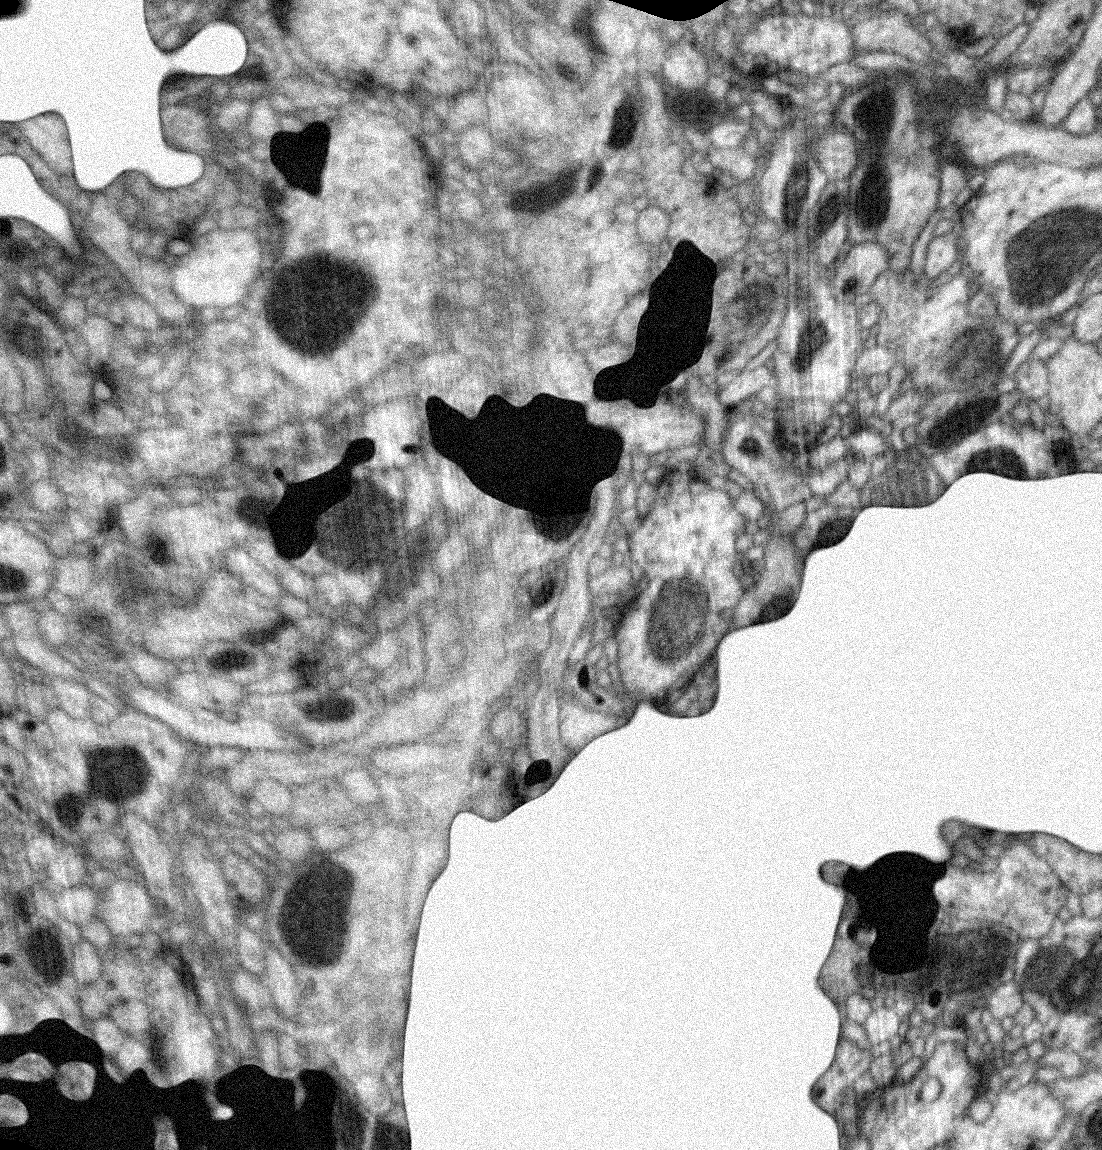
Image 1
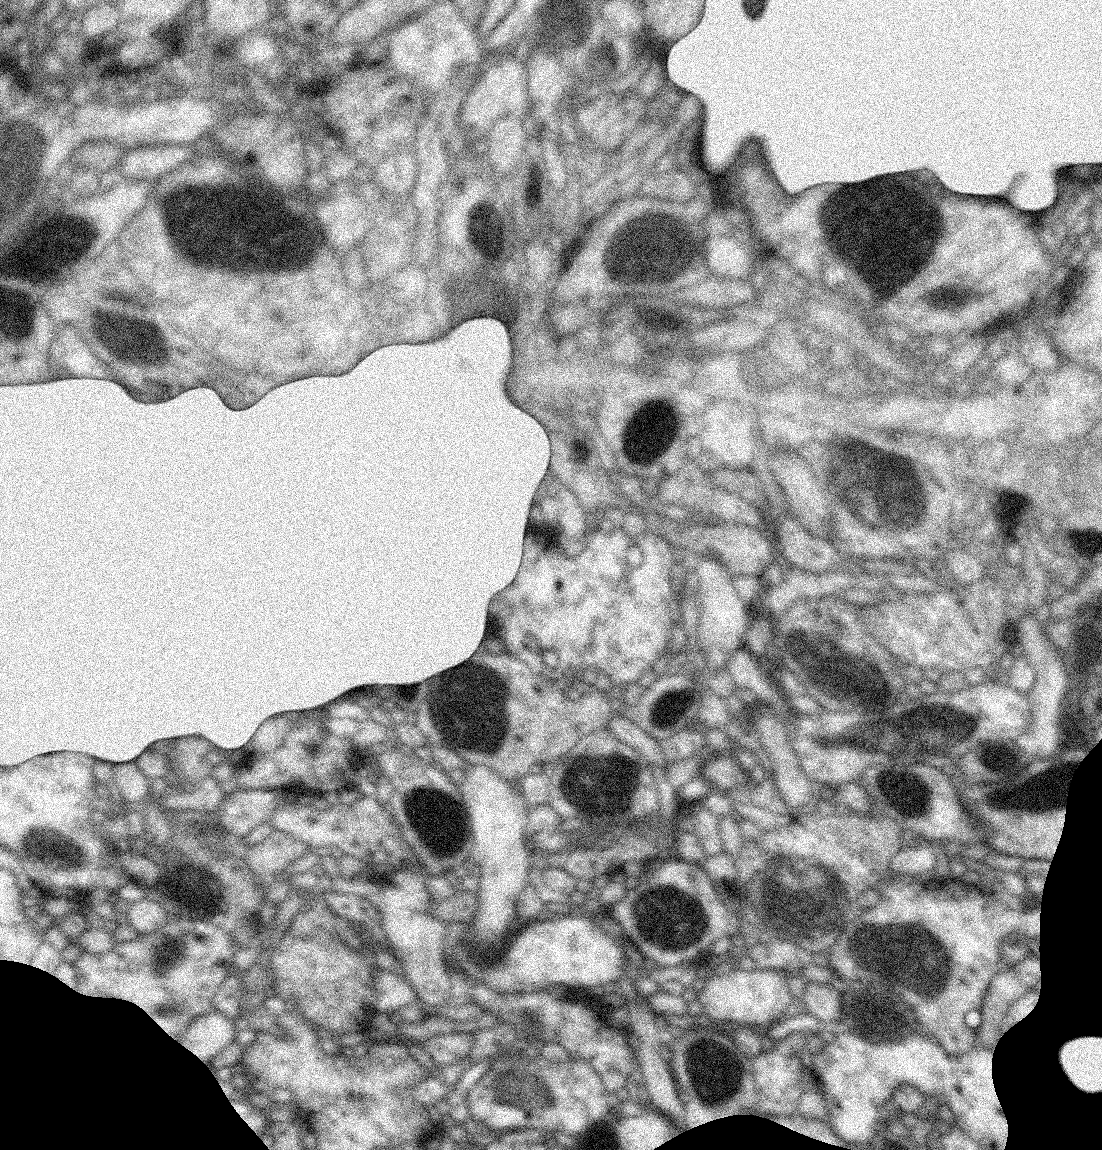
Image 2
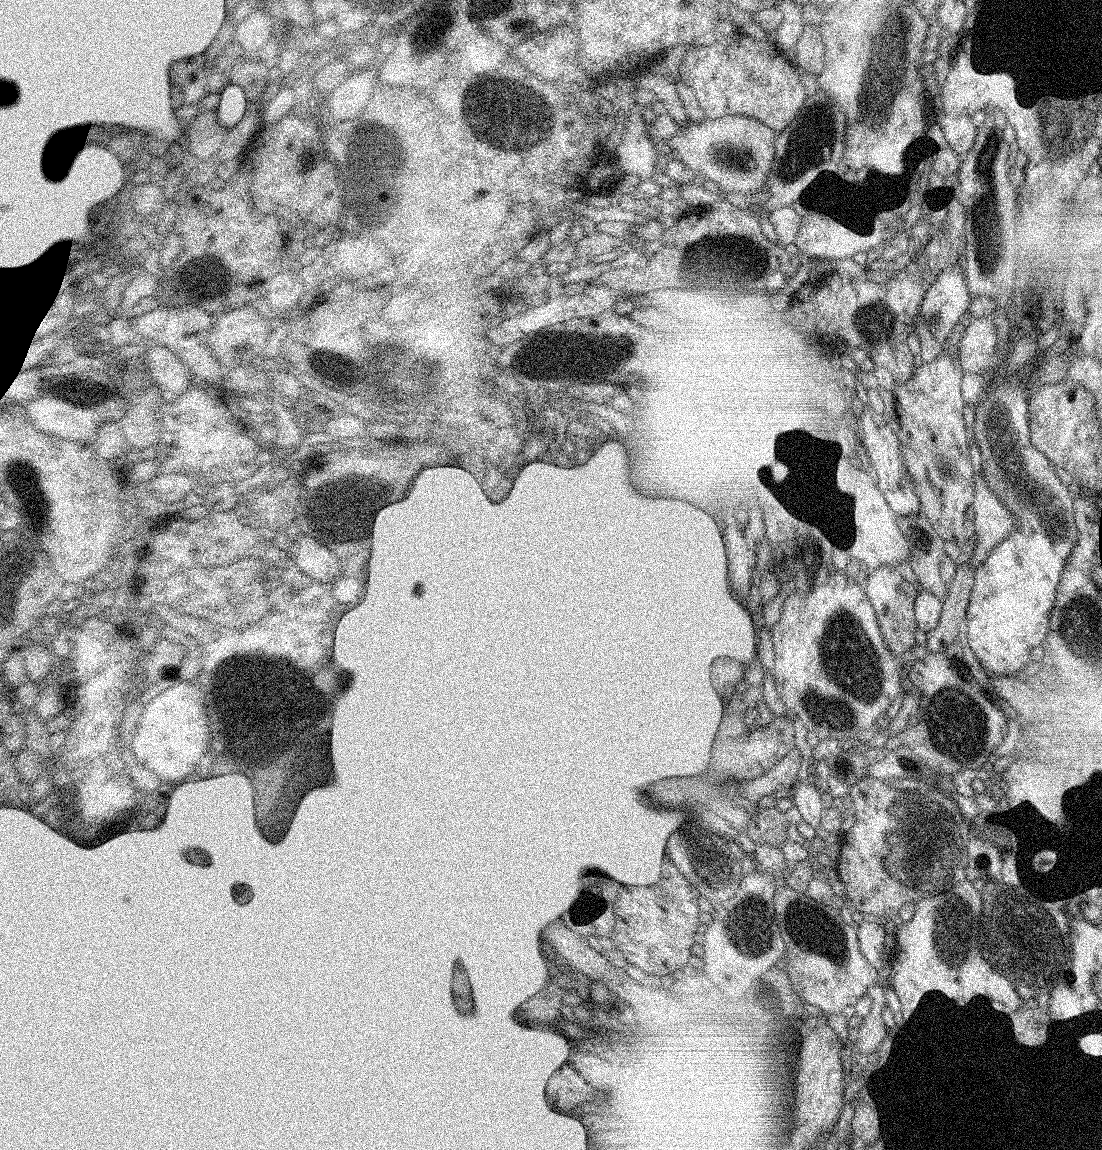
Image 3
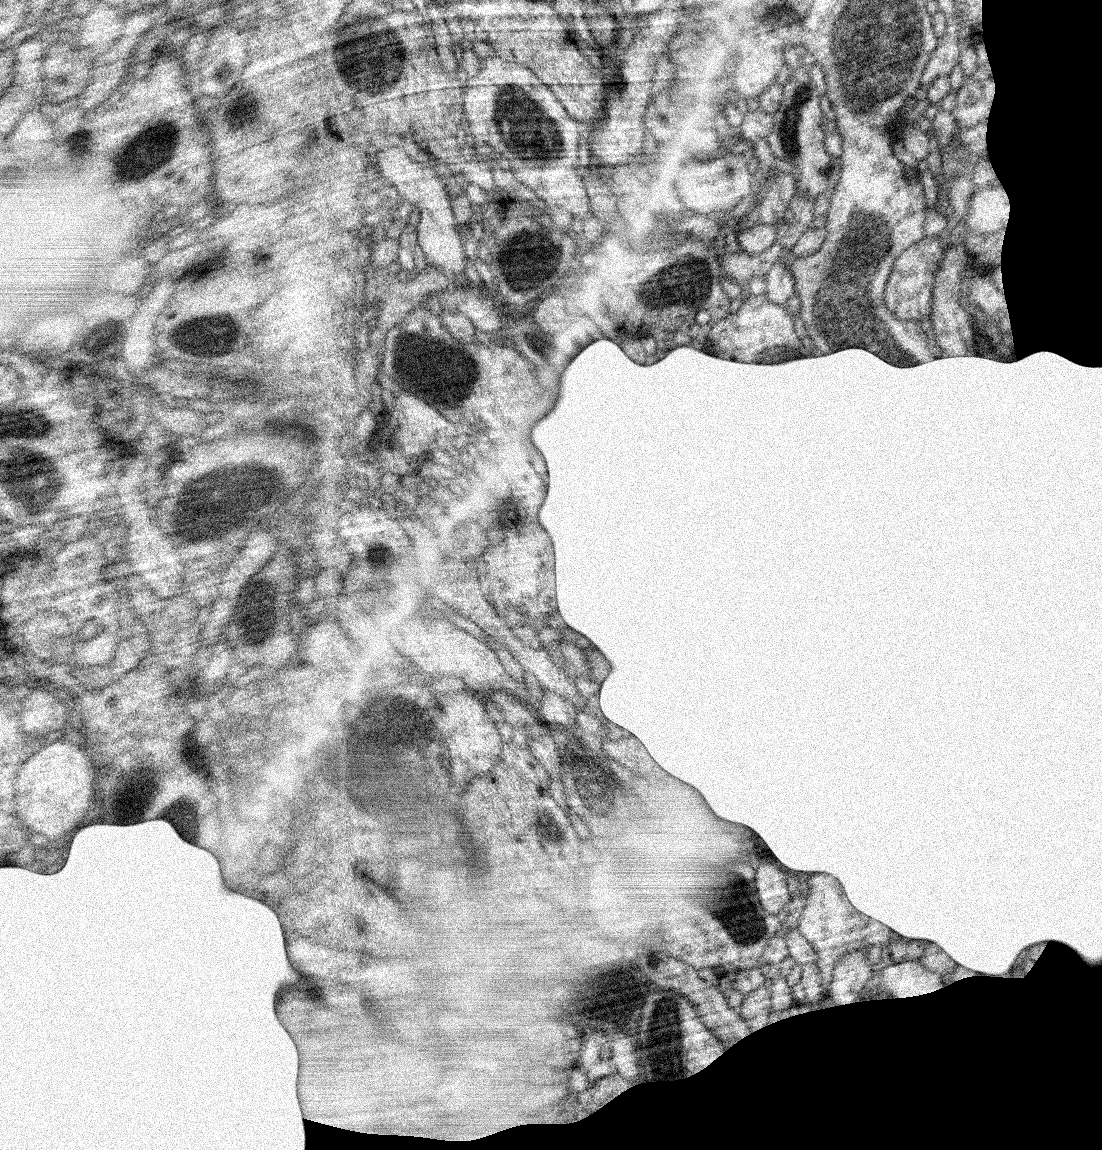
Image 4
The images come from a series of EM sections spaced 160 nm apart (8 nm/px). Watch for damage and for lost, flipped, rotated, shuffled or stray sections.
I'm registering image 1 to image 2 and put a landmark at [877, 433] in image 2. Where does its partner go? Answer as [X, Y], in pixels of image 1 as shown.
[551, 283]

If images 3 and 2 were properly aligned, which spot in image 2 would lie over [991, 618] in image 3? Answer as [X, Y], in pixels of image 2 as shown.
[539, 938]

